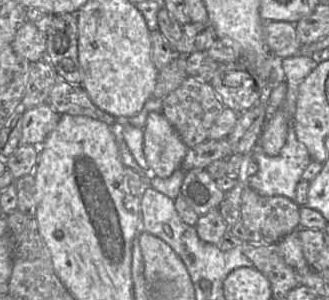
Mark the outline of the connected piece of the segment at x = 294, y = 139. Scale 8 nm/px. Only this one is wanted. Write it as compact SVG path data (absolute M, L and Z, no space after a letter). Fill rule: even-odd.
M294 117L288 127L287 141L279 155L267 155L258 142L252 157L257 161L259 170L248 179L247 185L261 195L282 195L295 201L297 184L313 158L296 135Z

